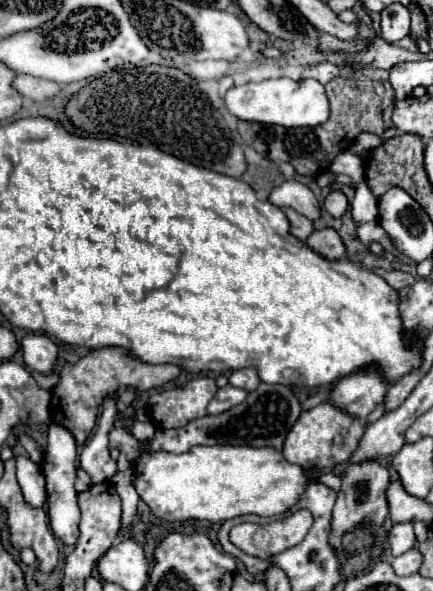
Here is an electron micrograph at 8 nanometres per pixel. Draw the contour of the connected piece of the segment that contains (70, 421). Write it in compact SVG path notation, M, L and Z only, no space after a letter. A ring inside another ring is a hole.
M104 347L98 351L92 351L84 359L80 359L76 365L64 365L60 373L60 383L52 389L52 419L66 427L76 441L82 445L98 421L98 409L104 403L106 397L114 395L118 387L130 385L140 391L148 391L154 387L162 387L176 379L180 375L180 365L162 363L162 365L150 365L136 357L132 357L122 347Z

